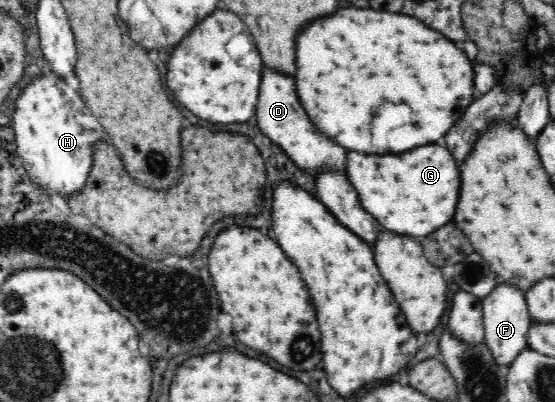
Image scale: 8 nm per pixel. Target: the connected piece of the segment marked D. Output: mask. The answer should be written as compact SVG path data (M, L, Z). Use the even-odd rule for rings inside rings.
M271 71L263 73L263 83L259 87L259 101L256 109L256 123L261 133L270 139L283 153L287 155L291 163L295 164L301 171L314 173L315 176L329 173L329 171L347 171L347 149L339 147L337 143L329 141L307 117L303 111L295 81L291 77L281 77Z

